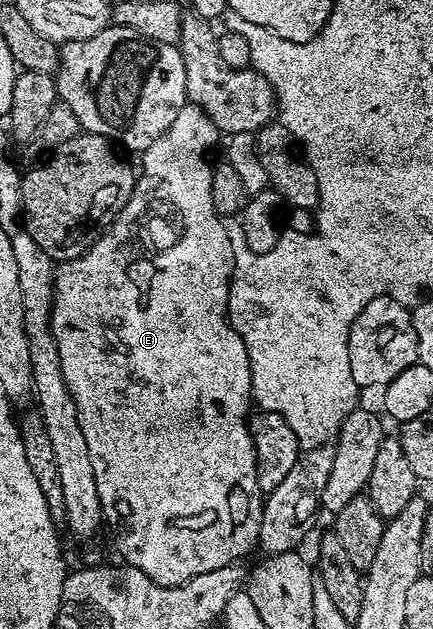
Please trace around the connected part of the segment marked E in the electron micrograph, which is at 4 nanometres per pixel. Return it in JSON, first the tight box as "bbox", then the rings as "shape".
{"bbox":[52,103,264,588],"shape":[[[185,103],[178,118],[170,122],[170,130],[166,130],[166,134],[162,134],[162,138],[158,138],[139,157],[136,185],[116,221],[100,239],[92,243],[88,252],[73,260],[63,261],[55,269],[52,293],[52,333],[58,346],[58,362],[62,366],[62,378],[78,410],[78,426],[82,426],[86,450],[90,450],[103,519],[116,531],[116,548],[127,567],[142,570],[146,578],[162,586],[175,588],[198,574],[210,574],[210,570],[243,561],[243,556],[257,547],[264,509],[262,493],[256,481],[254,442],[248,429],[250,405],[253,403],[250,358],[242,338],[228,321],[228,286],[237,264],[225,221],[215,212],[211,197],[214,164],[208,161],[208,155],[216,144],[216,138],[218,131],[207,114],[196,104]]]}

